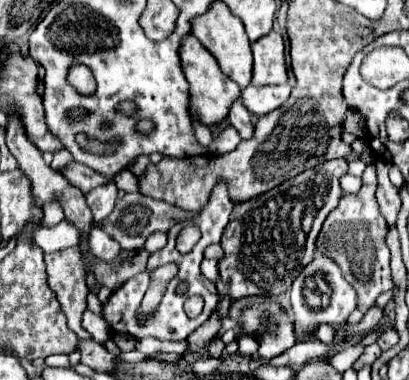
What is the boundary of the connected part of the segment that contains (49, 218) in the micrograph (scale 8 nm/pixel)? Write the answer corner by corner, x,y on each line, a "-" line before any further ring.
51,201
51,203
47,203
45,207
43,207
43,223
41,223
41,227
51,227
51,225
57,225
59,221
63,221
63,209
61,209
61,205
57,203
57,201

